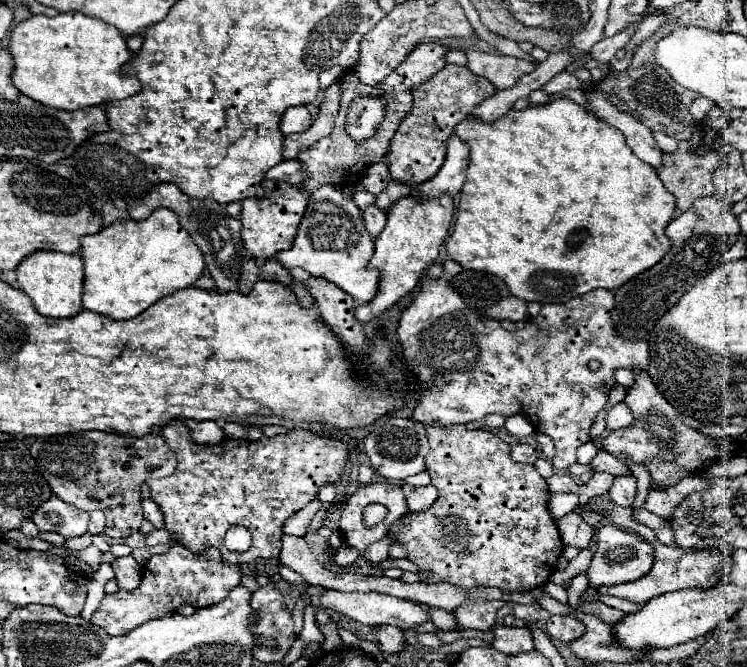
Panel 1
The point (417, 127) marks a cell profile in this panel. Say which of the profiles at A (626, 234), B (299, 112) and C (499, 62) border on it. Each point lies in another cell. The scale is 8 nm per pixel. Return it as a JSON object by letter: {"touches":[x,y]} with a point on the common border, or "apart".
{"A":{"touches":[458,123]},"B":"apart","C":{"touches":[482,76]}}

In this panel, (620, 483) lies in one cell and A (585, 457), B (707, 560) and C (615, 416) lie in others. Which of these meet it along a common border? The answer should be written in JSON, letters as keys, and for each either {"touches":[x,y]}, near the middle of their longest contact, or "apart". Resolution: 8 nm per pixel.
{"A":"apart","B":{"touches":[619,505]},"C":"apart"}

